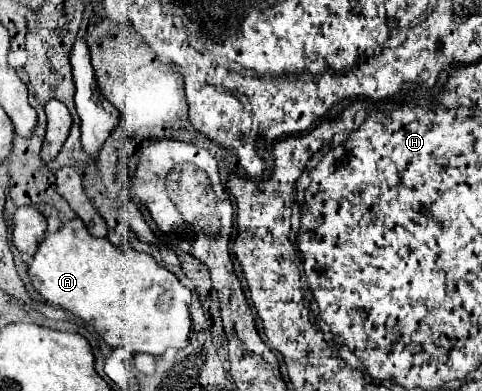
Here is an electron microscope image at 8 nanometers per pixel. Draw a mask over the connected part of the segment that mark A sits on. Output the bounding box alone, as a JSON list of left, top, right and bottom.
[29,217,191,355]

